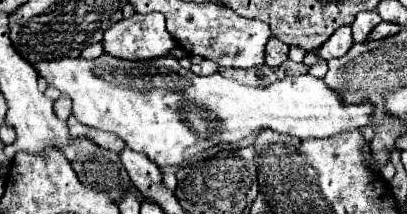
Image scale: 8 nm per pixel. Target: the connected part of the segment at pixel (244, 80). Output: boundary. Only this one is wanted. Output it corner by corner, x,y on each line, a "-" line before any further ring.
288,61
280,67
270,67
270,65
258,65
258,67
250,67
250,69
228,69
228,67
224,69
224,67
220,67
218,71
224,77
234,77
242,85
268,87
270,83
280,81
284,77
304,75
304,73
308,73
308,69
310,69
308,65
290,65
290,61

